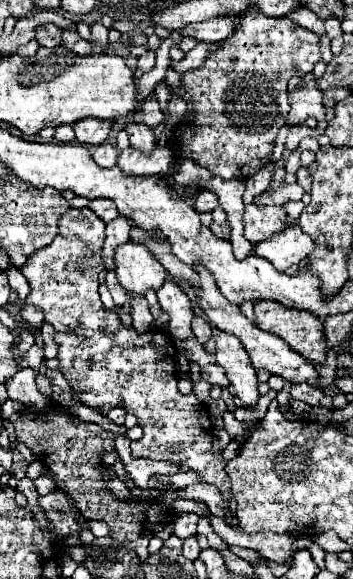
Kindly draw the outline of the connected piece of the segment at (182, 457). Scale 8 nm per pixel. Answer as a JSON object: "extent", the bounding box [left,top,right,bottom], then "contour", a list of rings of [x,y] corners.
{"extent":[19,207,231,519],"contour":[[[87,207],[83,209],[67,209],[59,221],[59,233],[55,235],[53,243],[41,251],[35,251],[19,271],[25,275],[31,293],[27,297],[29,305],[39,307],[45,313],[45,321],[55,327],[55,341],[59,343],[59,371],[67,379],[73,399],[101,411],[103,415],[113,407],[123,407],[127,413],[137,417],[139,427],[143,429],[141,439],[132,442],[133,459],[163,459],[169,463],[179,465],[181,471],[195,471],[203,483],[215,485],[223,495],[225,519],[231,519],[229,501],[231,501],[231,483],[225,471],[229,463],[223,453],[213,451],[213,435],[211,435],[211,417],[205,405],[197,397],[181,395],[175,381],[175,343],[169,333],[151,329],[147,333],[137,333],[133,327],[121,323],[119,315],[103,309],[103,303],[97,293],[95,281],[99,281],[99,271],[105,269],[101,259],[101,245],[105,241],[105,223]]]}

